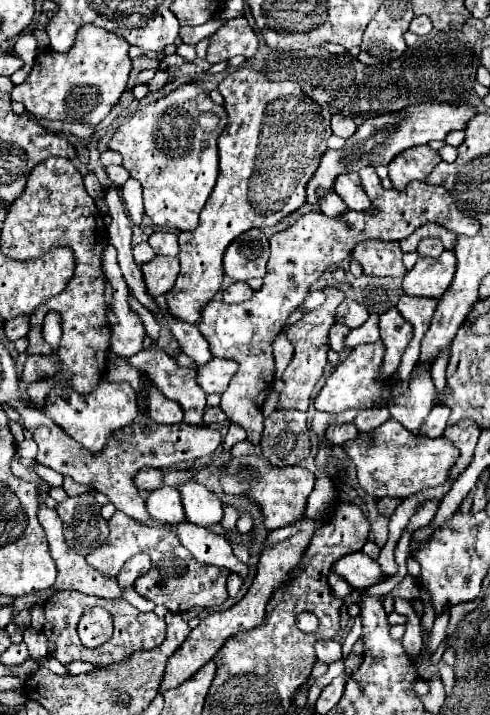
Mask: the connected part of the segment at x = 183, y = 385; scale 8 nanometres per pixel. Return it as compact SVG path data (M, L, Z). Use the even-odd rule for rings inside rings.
M150 349L150 351L140 351L132 357L126 359L128 365L148 373L152 377L152 381L160 387L160 391L172 399L172 401L178 401L178 405L182 407L184 411L184 423L190 423L190 425L204 425L202 421L202 413L204 413L204 407L206 407L206 393L202 391L202 387L196 383L196 371L194 369L182 369L178 365L174 365L174 359L170 359L170 355L158 351L158 349Z

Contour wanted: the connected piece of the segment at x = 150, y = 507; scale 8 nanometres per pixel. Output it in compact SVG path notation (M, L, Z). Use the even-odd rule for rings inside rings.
M160 487L152 491L146 499L146 511L152 519L160 523L180 523L186 515L180 507L180 495L174 487Z

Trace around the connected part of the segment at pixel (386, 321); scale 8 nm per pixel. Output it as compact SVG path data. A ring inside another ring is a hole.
M390 309L380 317L380 339L386 345L384 375L392 375L398 369L400 357L412 339L412 325L404 321L398 309Z

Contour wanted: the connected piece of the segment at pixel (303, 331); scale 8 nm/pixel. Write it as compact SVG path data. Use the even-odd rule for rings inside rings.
M326 303L314 311L308 311L300 321L296 321L294 325L290 325L286 329L286 337L292 341L294 345L294 359L290 361L290 365L286 367L282 379L284 379L284 389L280 393L280 401L278 401L278 409L298 409L298 411L308 411L310 399L312 399L312 389L316 385L316 381L322 377L324 365L328 363L328 331L330 327L336 323L336 309L338 303Z

